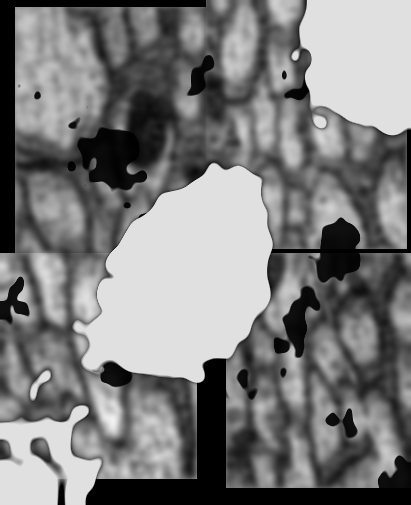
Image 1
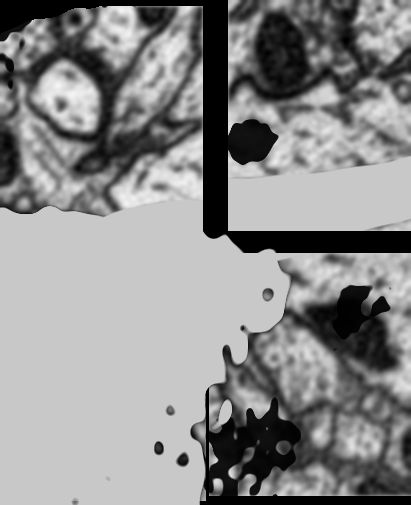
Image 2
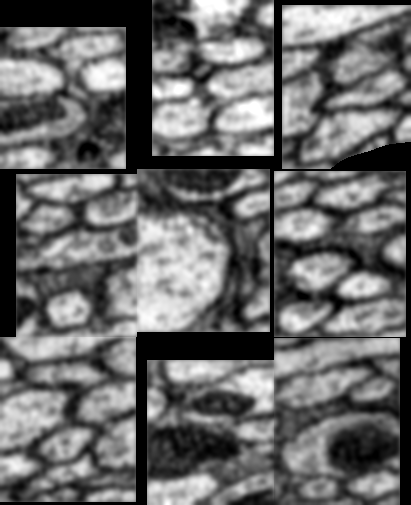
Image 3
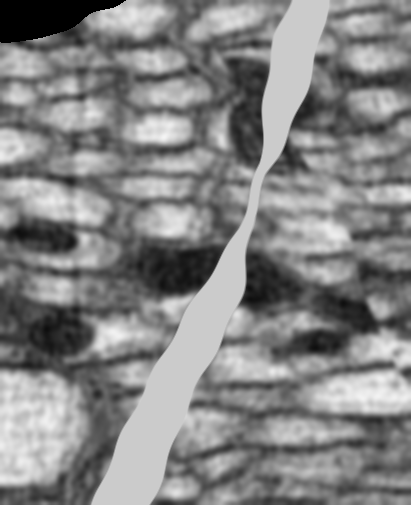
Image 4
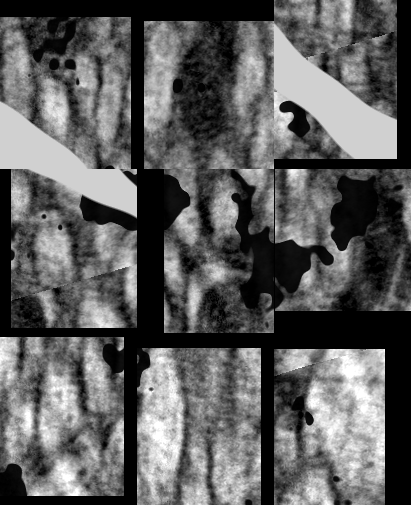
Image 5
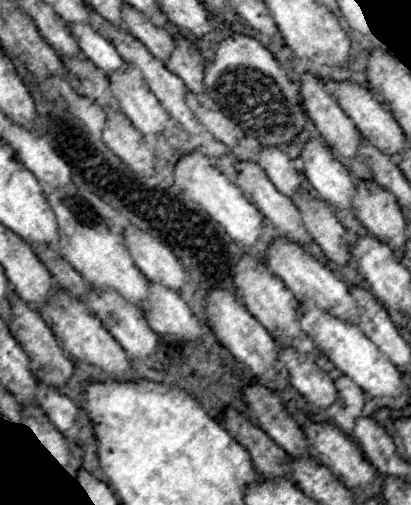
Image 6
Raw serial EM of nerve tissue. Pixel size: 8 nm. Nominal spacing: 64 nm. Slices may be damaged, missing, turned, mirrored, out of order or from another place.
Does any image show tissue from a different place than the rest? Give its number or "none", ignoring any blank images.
2

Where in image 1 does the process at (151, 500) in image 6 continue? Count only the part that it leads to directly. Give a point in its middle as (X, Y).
(41, 67)

